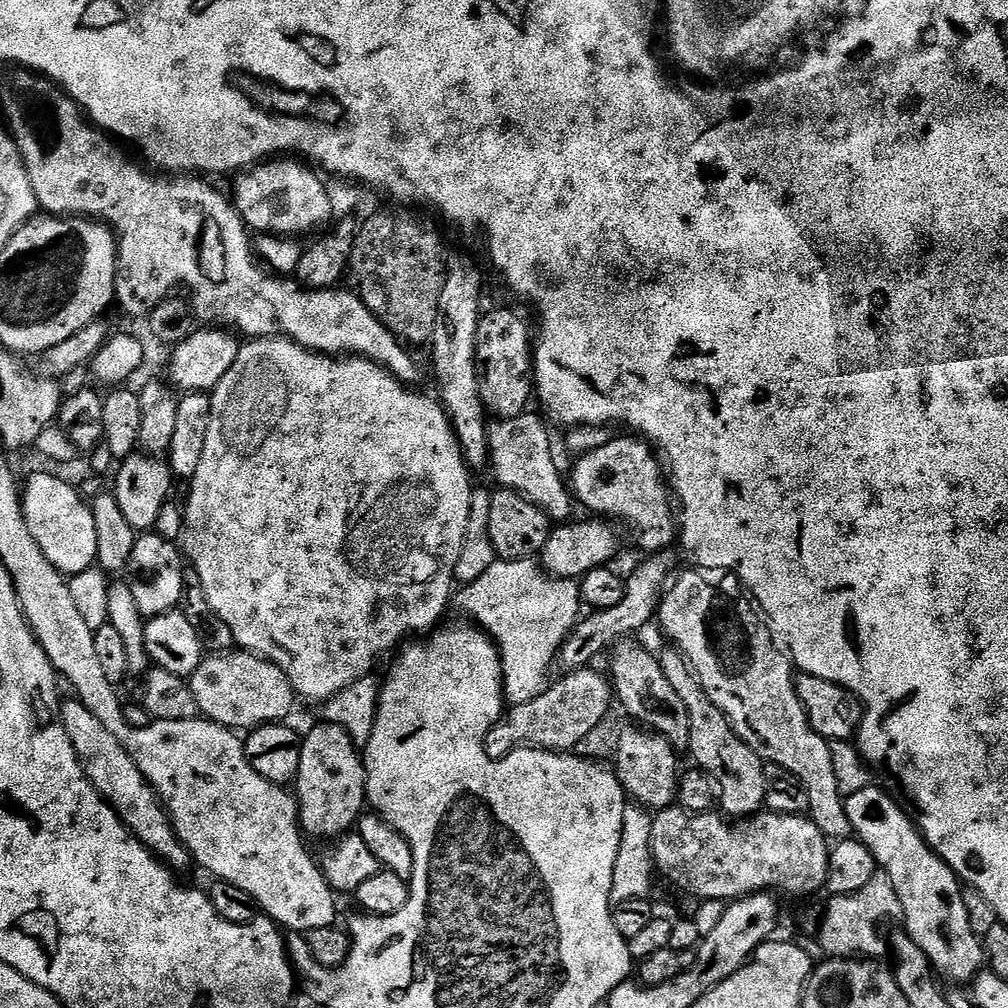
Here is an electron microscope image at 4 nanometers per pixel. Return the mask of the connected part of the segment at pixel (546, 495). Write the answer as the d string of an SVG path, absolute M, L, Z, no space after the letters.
M523 414L509 420L496 420L488 429L490 472L496 475L501 489L516 492L540 508L552 522L573 519L574 497L569 485L560 477L556 460L552 457L552 440L548 428L536 416Z

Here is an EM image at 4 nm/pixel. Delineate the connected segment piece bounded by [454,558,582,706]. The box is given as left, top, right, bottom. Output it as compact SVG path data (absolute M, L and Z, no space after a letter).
M496 558L486 574L463 585L455 593L454 604L469 616L469 621L475 622L492 637L496 649L500 651L500 664L504 667L504 694L507 703L512 706L533 701L548 688L548 666L555 663L556 655L579 621L582 609L579 585L575 581L551 577L533 559L510 561Z

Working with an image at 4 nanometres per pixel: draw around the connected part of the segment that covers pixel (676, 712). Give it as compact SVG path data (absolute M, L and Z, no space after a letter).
M635 639L620 641L611 649L612 672L610 683L614 689L615 699L624 707L629 721L639 727L666 738L677 750L687 749L690 742L690 714L686 714L686 706L678 693L670 687L666 674L662 674L662 666L655 655L652 656Z

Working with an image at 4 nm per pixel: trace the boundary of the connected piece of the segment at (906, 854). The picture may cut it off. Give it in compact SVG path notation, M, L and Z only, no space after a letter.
M858 789L845 799L844 809L853 833L869 848L878 868L890 874L890 882L898 890L898 902L902 902L903 927L928 956L937 977L944 982L953 980L956 986L971 981L985 967L986 957L981 937L970 930L962 881L929 848L913 817L908 817L882 789Z

